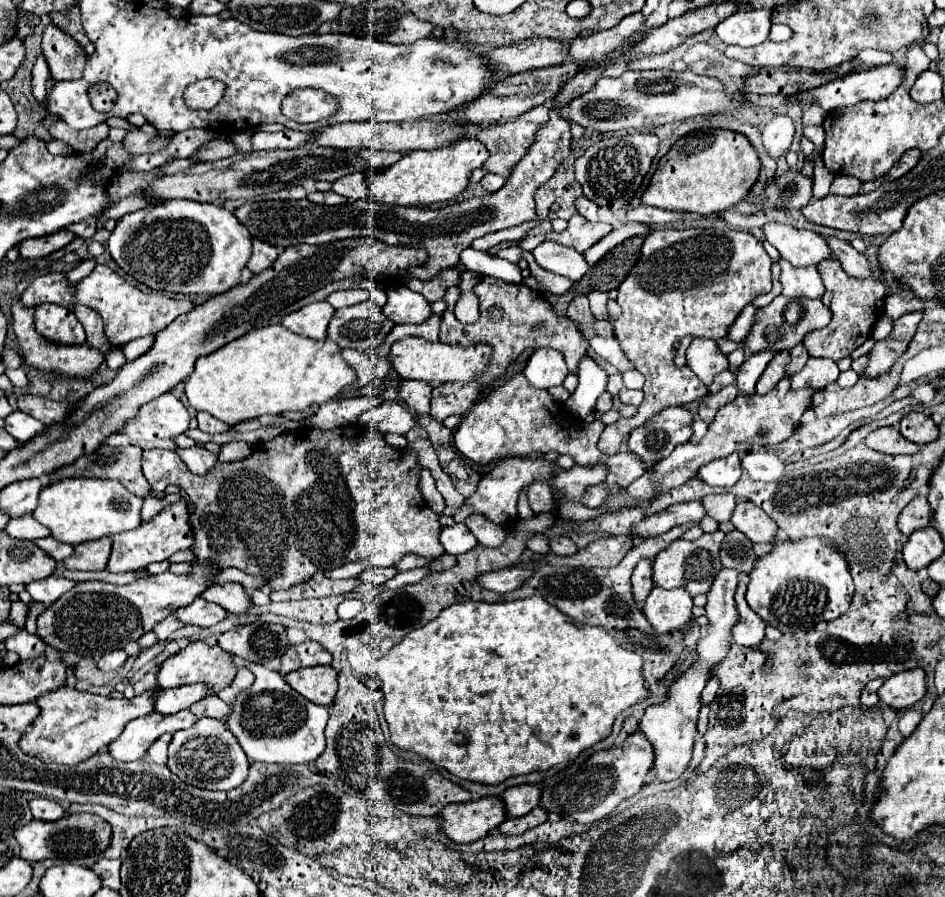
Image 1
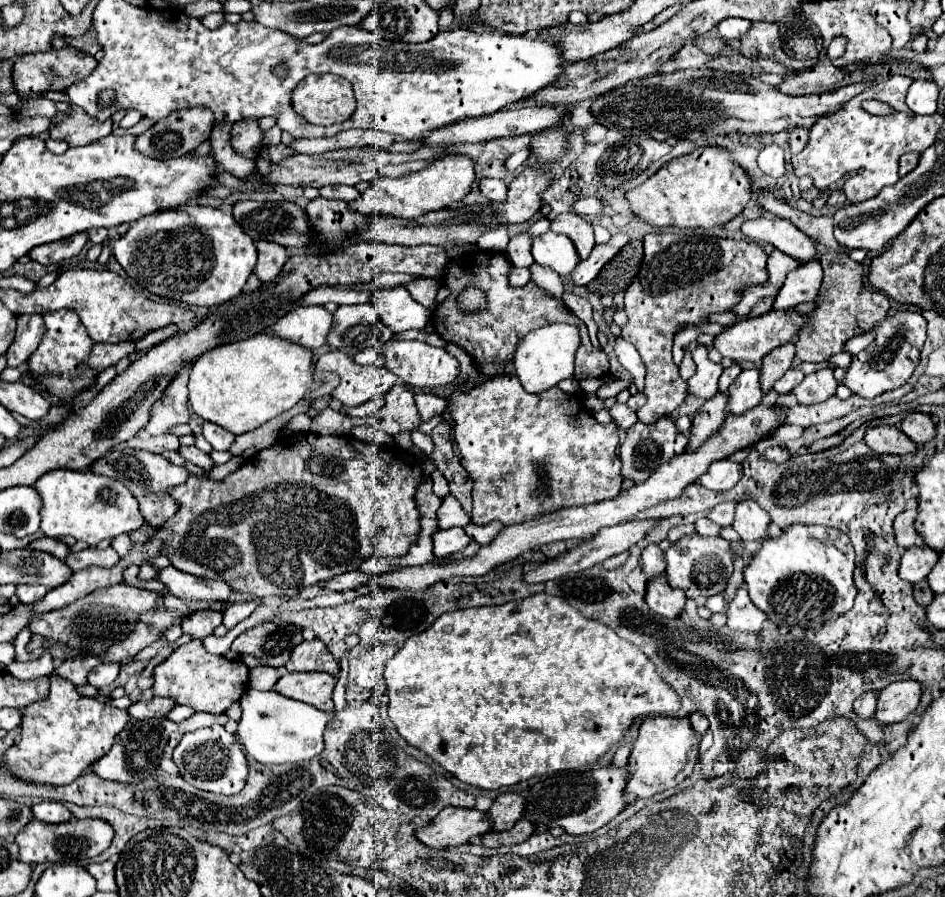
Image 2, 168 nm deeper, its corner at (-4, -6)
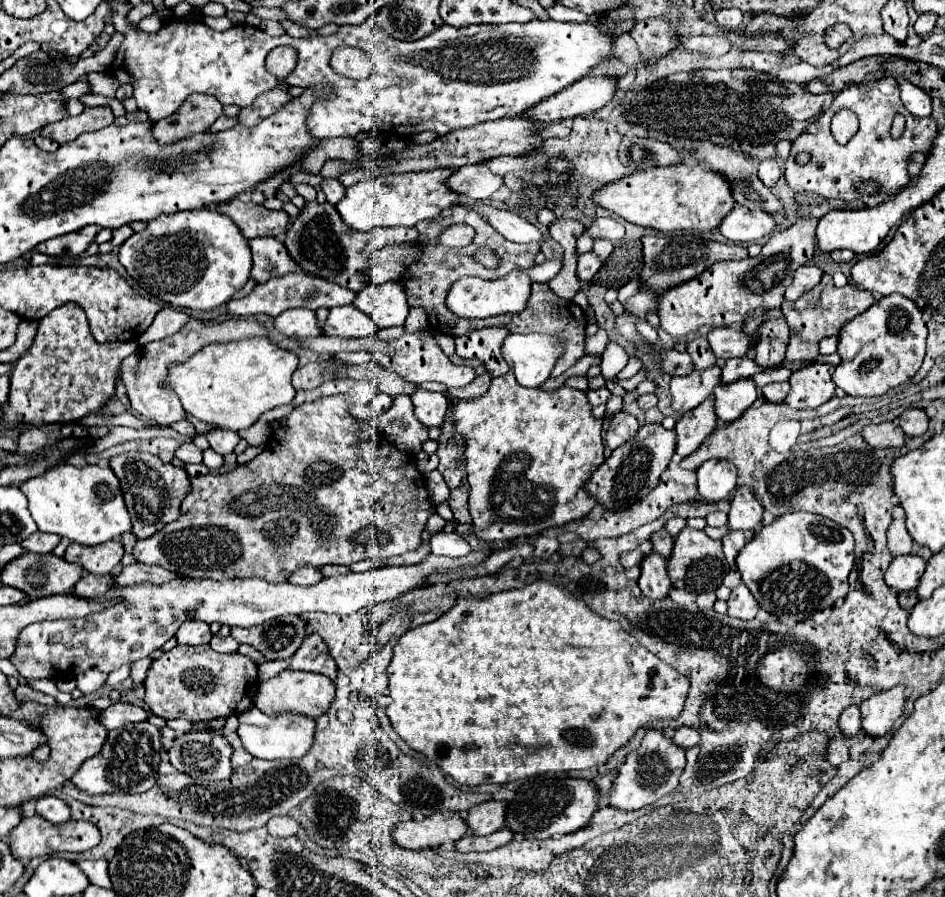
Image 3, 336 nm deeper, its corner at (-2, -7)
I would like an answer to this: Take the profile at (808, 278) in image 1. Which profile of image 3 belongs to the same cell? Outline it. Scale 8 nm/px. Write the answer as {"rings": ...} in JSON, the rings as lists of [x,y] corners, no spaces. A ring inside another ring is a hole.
{"rings":[[[802,265],[796,275],[794,275],[794,281],[792,285],[786,289],[784,297],[788,301],[796,301],[800,299],[804,293],[808,293],[812,287],[816,287],[820,283],[820,277],[822,277],[822,269],[816,267],[816,265]]]}

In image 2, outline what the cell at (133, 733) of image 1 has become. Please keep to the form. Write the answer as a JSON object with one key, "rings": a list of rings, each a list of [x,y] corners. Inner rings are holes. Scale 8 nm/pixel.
{"rings":[[[194,712],[188,720],[184,722],[172,722],[168,718],[152,718],[152,720],[130,720],[130,726],[118,734],[112,750],[102,756],[98,762],[94,762],[94,772],[100,778],[106,780],[118,780],[118,782],[138,782],[142,778],[148,778],[150,774],[156,772],[158,766],[154,766],[156,758],[160,758],[164,746],[168,744],[172,734],[186,734],[194,732],[198,728],[208,728],[214,724],[226,724],[228,716],[226,714],[204,714],[204,712]]]}

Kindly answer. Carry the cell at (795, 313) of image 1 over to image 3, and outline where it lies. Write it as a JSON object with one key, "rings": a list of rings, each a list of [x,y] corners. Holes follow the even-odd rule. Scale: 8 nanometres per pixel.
{"rings":[[[714,327],[708,333],[708,343],[716,357],[732,359],[732,357],[744,357],[748,347],[756,341],[756,335],[748,337],[744,331],[734,327]]]}

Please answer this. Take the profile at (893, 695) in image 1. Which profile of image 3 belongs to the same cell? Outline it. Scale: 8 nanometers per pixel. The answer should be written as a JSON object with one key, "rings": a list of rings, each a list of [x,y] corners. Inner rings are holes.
{"rings":[[[892,687],[890,691],[878,693],[860,703],[860,723],[862,731],[870,737],[886,735],[894,721],[904,711],[904,687]]]}

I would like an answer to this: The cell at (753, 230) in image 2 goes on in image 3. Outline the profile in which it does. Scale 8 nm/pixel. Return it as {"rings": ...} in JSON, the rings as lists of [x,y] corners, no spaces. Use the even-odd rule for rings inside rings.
{"rings":[[[734,205],[734,209],[724,217],[718,225],[718,231],[732,243],[750,245],[756,239],[772,233],[774,219],[766,211],[752,211],[742,205]]]}

